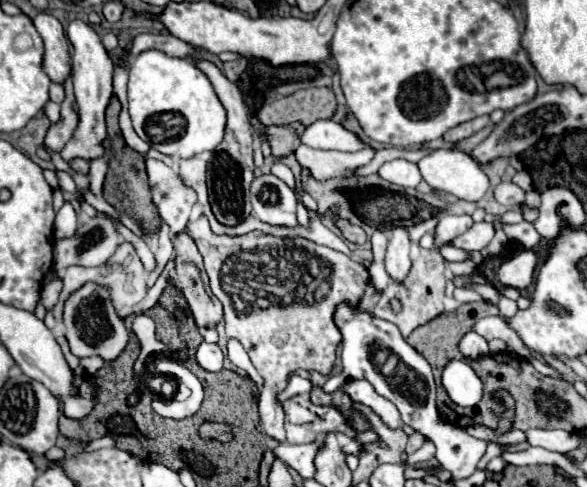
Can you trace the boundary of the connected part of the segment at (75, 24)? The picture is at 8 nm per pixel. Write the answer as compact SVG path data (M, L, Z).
M72 20L66 26L66 36L70 40L70 44L74 46L72 52L72 82L74 82L74 96L78 102L78 110L80 110L80 122L78 128L72 136L72 140L60 150L60 156L64 160L72 160L76 156L86 158L86 160L94 160L96 156L100 156L104 152L102 148L102 140L106 138L106 122L104 122L104 112L106 106L112 98L112 76L114 72L102 72L104 70L112 70L114 62L110 58L110 54L106 52L106 48L100 42L100 36L96 34L96 30L82 22L82 20Z

